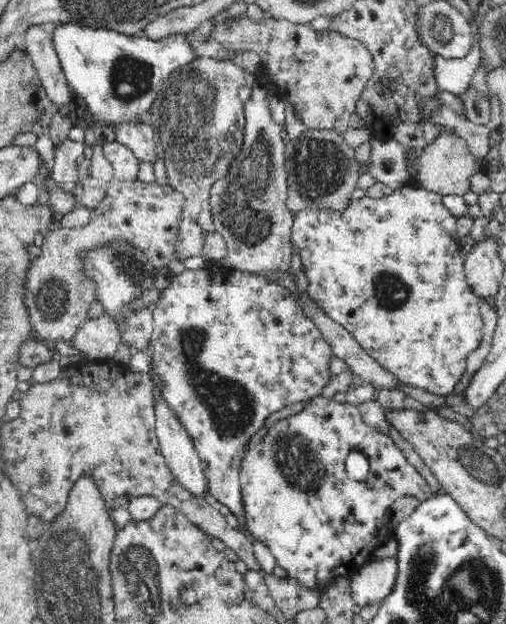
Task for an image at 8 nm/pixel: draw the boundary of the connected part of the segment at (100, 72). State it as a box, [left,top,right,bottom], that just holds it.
[53,23,197,128]

